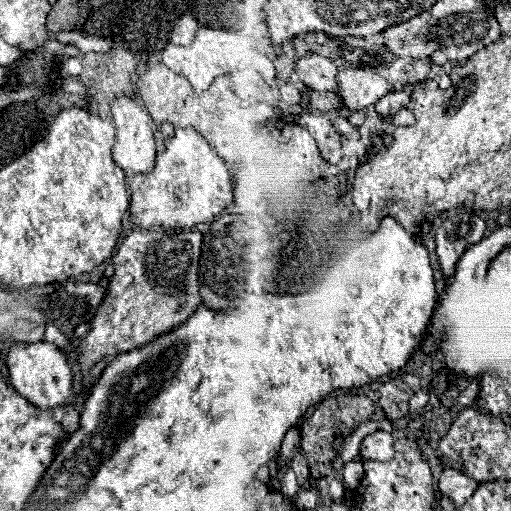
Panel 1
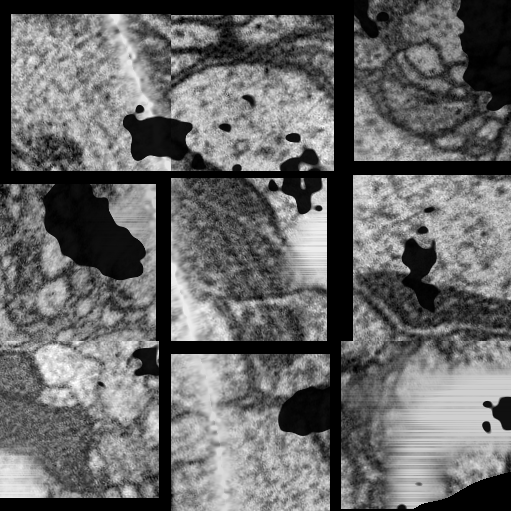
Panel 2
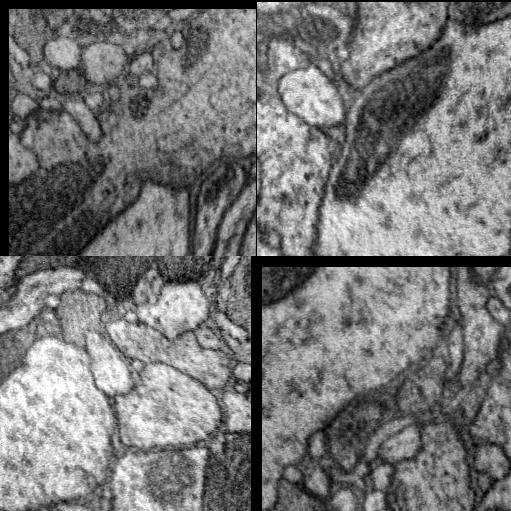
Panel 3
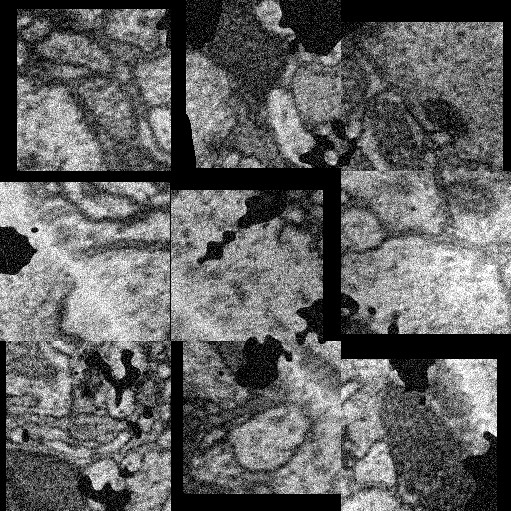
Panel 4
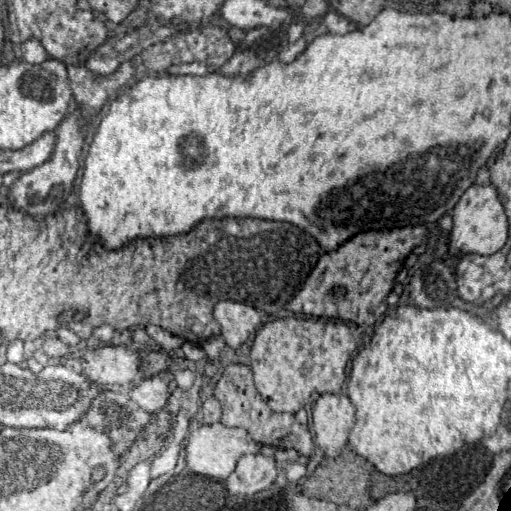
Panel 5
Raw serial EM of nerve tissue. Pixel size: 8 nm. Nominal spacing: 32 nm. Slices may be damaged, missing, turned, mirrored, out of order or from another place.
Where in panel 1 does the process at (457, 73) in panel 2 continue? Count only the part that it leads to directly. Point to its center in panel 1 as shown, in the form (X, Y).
(354, 470)

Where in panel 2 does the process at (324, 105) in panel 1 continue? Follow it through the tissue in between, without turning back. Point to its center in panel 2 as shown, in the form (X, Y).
(84, 282)

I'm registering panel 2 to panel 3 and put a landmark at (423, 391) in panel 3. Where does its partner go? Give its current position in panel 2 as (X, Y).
(370, 48)

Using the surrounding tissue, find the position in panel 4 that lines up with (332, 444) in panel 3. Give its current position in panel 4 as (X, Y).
(292, 200)

